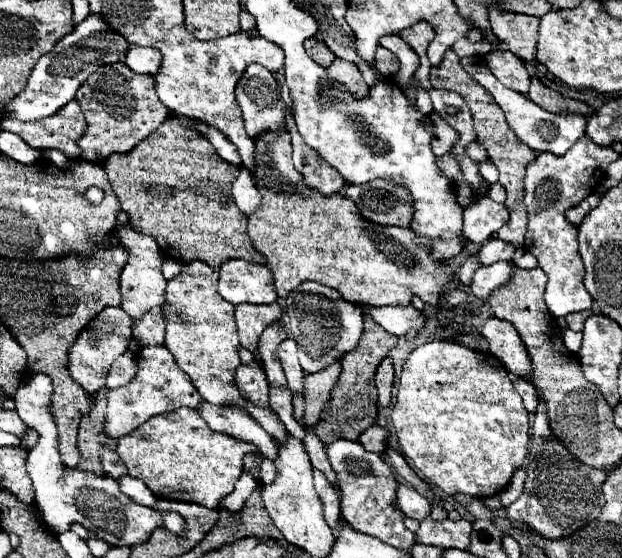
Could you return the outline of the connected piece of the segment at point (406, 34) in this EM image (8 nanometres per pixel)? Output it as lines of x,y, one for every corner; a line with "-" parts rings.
418,22
418,24
402,30
398,36
418,54
418,58
420,58
418,68
426,70
426,48
428,48
430,40
434,38
434,28
430,24
426,24
426,22

